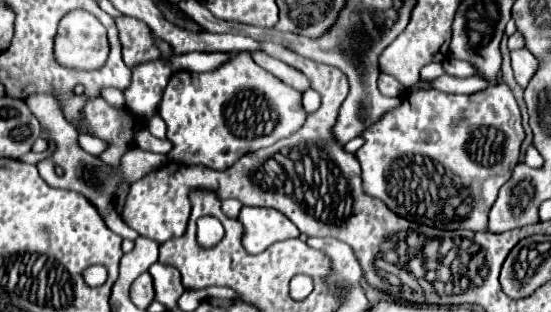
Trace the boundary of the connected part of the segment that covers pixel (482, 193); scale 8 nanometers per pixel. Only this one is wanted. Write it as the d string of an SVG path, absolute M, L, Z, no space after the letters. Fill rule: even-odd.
M491 84L489 88L481 90L481 92L475 92L475 94L447 94L447 92L439 92L439 90L433 90L433 92L405 92L403 96L403 102L399 108L395 108L393 112L387 112L377 124L369 126L361 136L365 138L365 144L355 152L359 164L361 164L361 170L363 170L363 188L369 196L375 196L379 200L383 200L395 214L399 214L401 218L407 218L409 222L417 222L417 224L425 224L425 226L433 226L433 228L439 228L439 230L459 230L459 228L465 228L465 230L473 230L473 232L483 232L487 230L487 220L489 220L489 210L491 206L495 204L497 200L497 194L499 194L499 184L503 186L517 162L519 162L519 156L521 156L521 144L525 140L525 130L521 126L521 110L519 110L519 104L517 100L513 98L513 92L507 84Z

